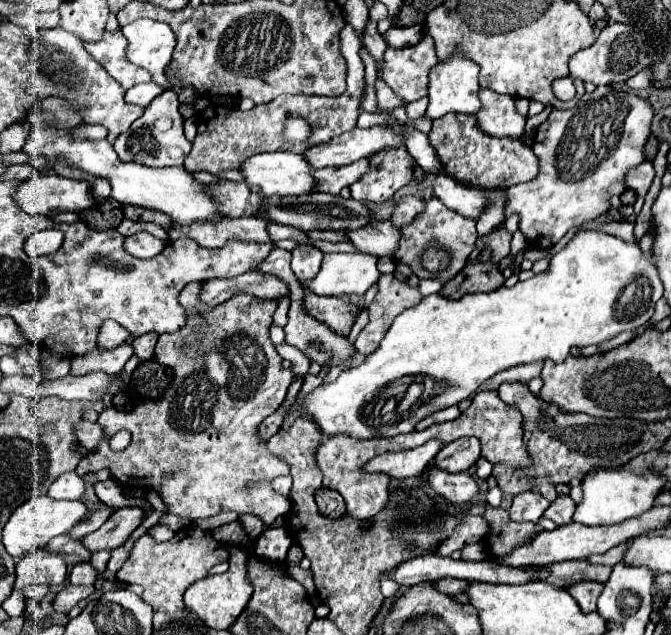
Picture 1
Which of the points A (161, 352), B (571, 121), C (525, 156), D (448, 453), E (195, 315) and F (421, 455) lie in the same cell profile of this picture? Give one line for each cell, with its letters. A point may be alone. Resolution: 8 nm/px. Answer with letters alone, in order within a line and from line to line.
A E
B
C
D
F

